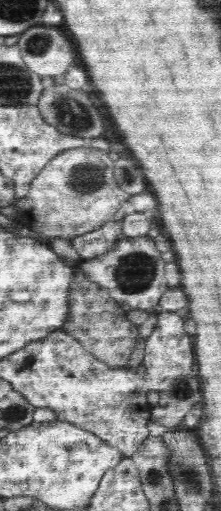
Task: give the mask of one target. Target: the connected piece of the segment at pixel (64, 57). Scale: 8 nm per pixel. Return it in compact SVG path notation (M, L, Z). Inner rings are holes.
M32 26L16 44L28 70L41 77L64 74L74 62L72 42L54 26Z

